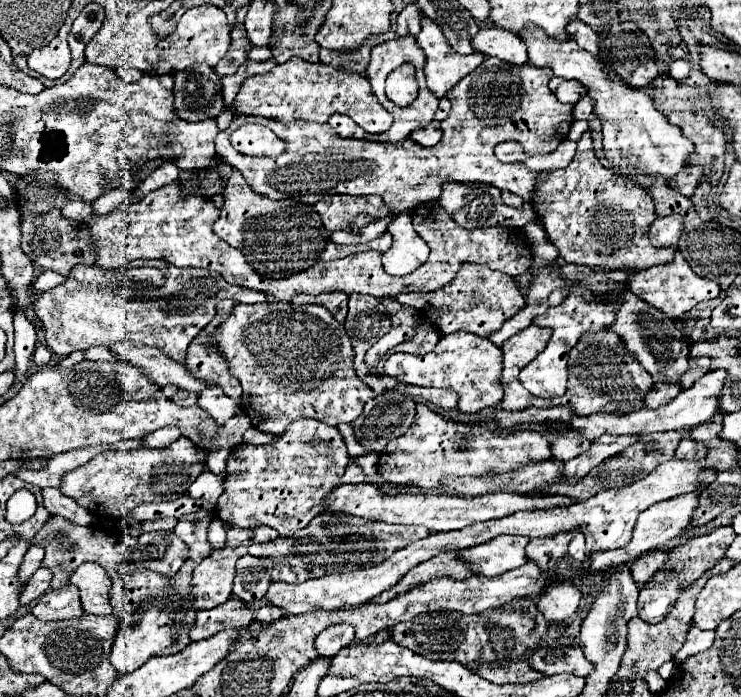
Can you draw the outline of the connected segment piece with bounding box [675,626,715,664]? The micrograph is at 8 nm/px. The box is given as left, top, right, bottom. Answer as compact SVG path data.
M691 626L689 634L687 634L687 642L685 642L685 646L677 652L675 662L681 664L685 658L689 658L689 656L693 656L693 654L697 654L697 652L707 650L707 648L713 644L713 640L715 640L715 632L701 632L701 630L695 630L695 626Z

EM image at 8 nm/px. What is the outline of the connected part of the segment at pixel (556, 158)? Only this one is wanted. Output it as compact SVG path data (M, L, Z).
M565 140L553 154L527 158L527 160L525 160L525 166L527 166L529 170L535 170L535 172L555 170L555 168L565 168L565 166L573 160L575 150L577 150L577 142L573 142L573 140Z

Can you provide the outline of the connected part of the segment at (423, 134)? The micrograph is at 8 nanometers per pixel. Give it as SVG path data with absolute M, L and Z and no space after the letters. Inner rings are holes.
M433 120L431 124L427 124L425 128L417 128L409 134L411 140L415 140L421 146L435 146L441 140L441 126L437 120Z

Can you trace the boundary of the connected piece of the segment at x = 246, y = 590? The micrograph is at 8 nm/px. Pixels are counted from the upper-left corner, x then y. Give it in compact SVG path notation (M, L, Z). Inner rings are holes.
M243 556L237 562L237 576L233 584L233 594L241 602L261 600L271 582L271 568L267 568L267 560L271 558L255 558Z

